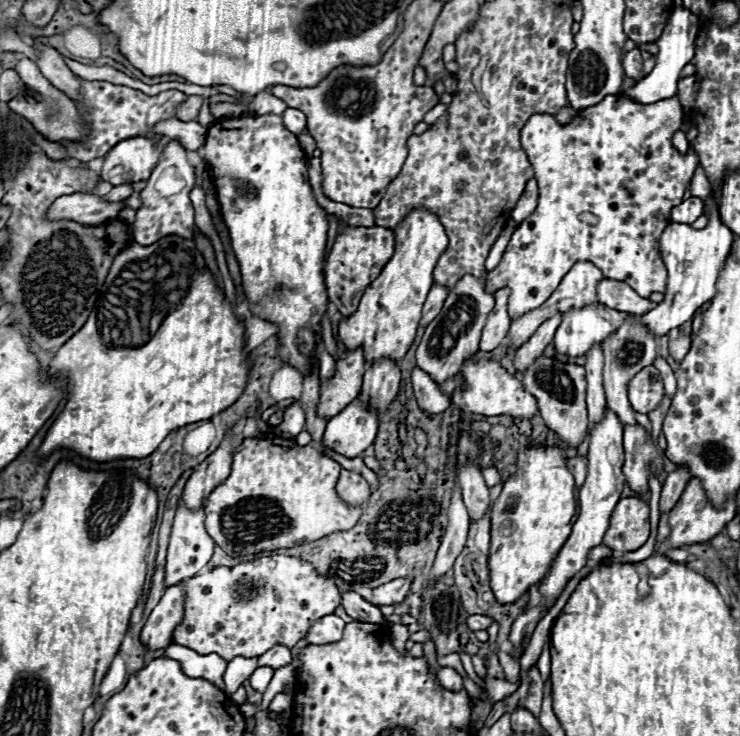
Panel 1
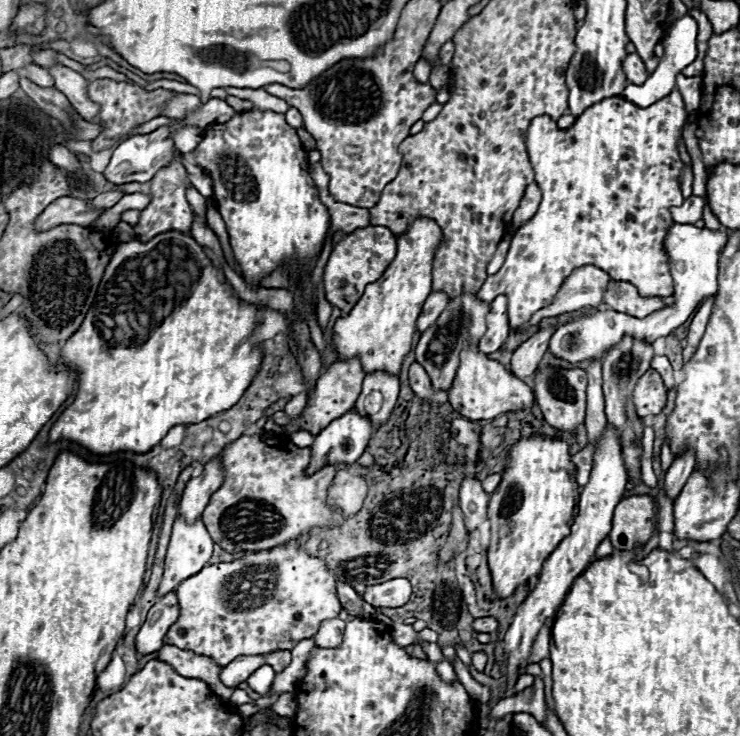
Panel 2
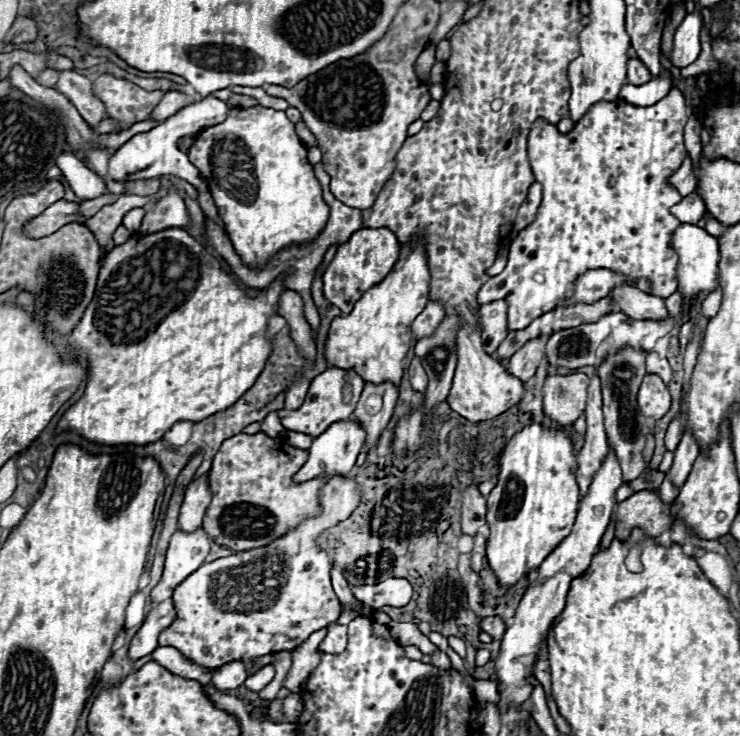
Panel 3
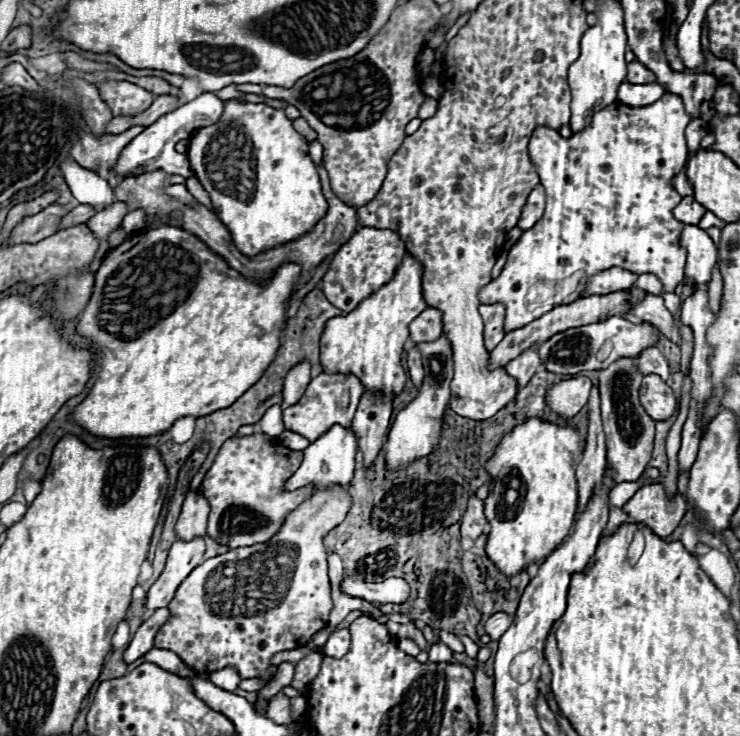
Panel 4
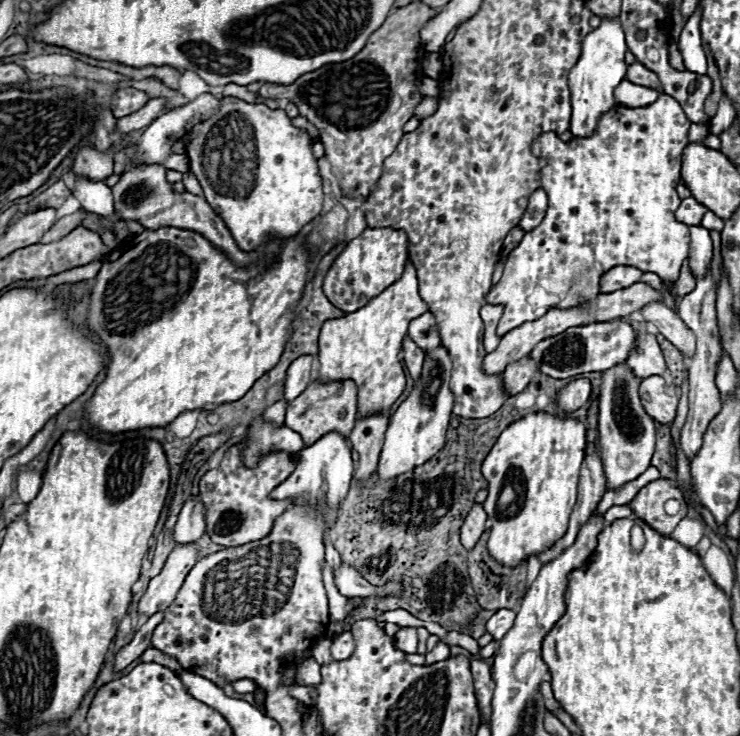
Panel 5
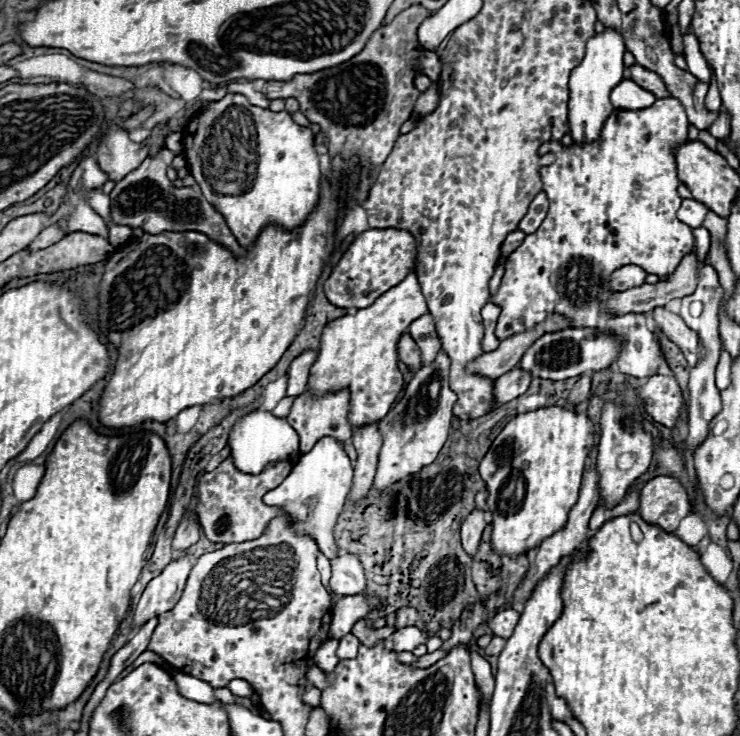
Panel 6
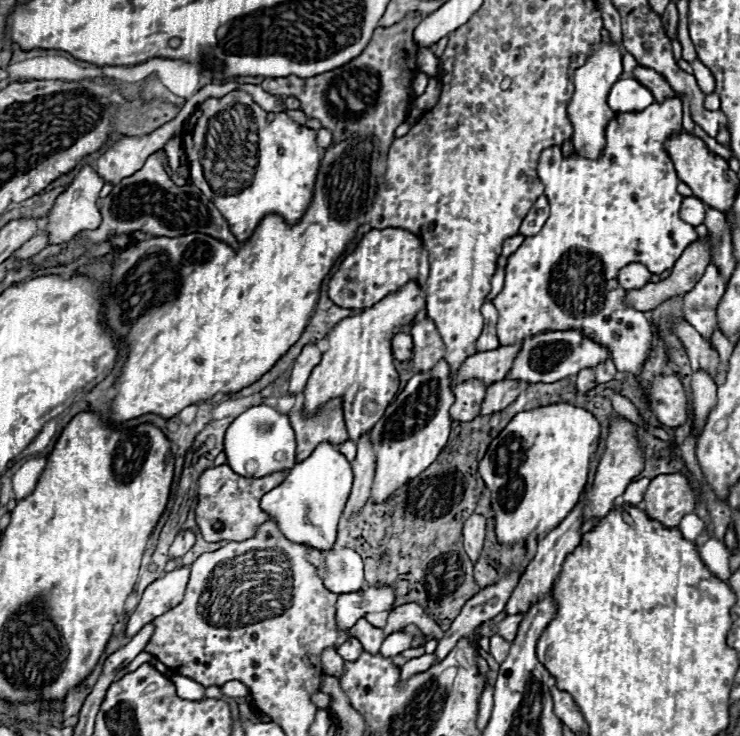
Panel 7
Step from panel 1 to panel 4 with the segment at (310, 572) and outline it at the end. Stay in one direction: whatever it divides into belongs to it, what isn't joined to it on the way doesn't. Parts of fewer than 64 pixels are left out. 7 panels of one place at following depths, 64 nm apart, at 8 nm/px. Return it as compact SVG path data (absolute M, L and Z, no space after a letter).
M334 486L332 490L314 492L310 500L302 502L296 510L286 514L284 524L268 542L232 548L226 554L218 554L198 564L192 574L180 584L174 600L168 604L170 618L164 626L160 626L154 638L154 646L176 652L182 662L198 674L212 674L216 670L232 666L240 674L240 678L266 678L266 670L270 668L270 658L274 654L306 646L308 640L328 624L332 598L326 564L328 554L322 538L346 518L348 506L350 496L346 488Z

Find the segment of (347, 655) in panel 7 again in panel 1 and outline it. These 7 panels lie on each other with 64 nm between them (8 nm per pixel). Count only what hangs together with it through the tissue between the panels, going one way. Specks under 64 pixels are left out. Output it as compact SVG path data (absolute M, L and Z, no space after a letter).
M328 616L328 618L320 618L320 622L314 622L306 642L308 644L332 644L338 642L342 638L342 630L344 630L344 620L338 616Z

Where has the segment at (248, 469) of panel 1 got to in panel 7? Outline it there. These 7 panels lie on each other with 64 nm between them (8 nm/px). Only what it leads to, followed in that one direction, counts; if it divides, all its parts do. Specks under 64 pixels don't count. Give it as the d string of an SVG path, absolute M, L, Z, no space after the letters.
M228 464L204 470L200 476L198 506L196 506L196 524L198 524L204 540L206 542L248 540L256 532L256 526L260 526L262 522L268 520L268 514L264 514L264 510L260 510L260 498L268 490L276 488L284 478L286 478L286 472L270 474L268 478L240 478L238 474L232 472L232 468Z

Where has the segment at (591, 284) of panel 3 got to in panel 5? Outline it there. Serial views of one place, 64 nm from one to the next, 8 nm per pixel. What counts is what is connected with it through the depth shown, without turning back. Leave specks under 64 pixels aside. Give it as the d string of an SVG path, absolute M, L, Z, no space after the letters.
M616 266L612 270L608 270L608 274L604 274L604 278L600 278L600 290L612 292L612 290L622 290L632 286L632 282L640 282L642 280L642 270L632 268L632 266Z

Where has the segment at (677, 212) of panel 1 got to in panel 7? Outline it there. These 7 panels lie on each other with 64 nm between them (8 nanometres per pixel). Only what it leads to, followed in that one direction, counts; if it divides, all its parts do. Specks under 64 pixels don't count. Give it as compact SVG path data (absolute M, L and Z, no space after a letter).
M688 196L688 198L682 200L680 218L682 218L684 222L688 222L688 224L692 224L692 226L698 226L698 224L704 222L704 212L706 212L706 208L704 208L704 204L702 204L698 198Z

